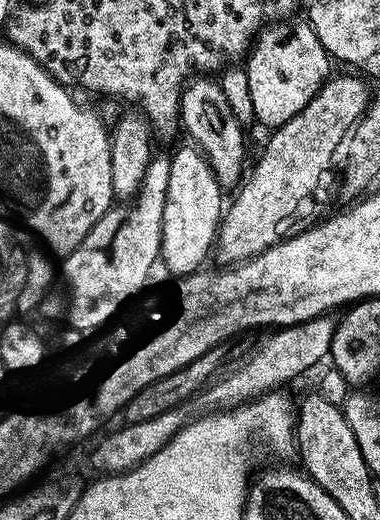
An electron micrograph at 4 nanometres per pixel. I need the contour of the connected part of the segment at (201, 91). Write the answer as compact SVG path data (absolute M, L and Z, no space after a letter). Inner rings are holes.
M202 74L191 79L182 89L180 124L191 136L193 143L201 148L206 160L212 166L218 185L223 190L234 190L243 179L242 167L246 164L246 140L242 137L242 124L226 97L226 92L217 84L217 79Z

